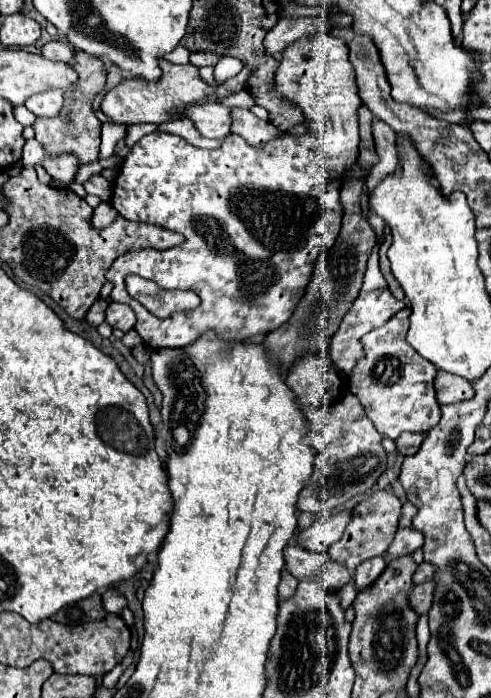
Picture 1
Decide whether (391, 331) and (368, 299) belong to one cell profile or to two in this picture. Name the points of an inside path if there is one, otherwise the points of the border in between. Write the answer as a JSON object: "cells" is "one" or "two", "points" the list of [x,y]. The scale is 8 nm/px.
{"cells":"two","points":[[349,379],[356,362],[359,362],[360,358],[364,357],[361,337],[369,333],[369,331],[384,325],[395,313],[404,309],[407,305]]}

